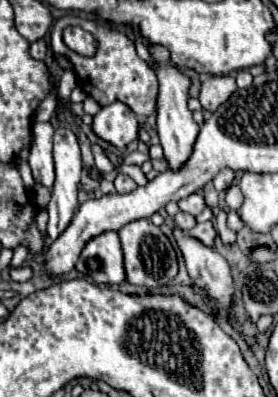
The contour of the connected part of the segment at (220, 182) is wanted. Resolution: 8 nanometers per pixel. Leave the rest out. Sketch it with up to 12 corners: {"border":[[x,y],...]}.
{"border":[[224,168],[216,174],[216,190],[222,192],[232,184],[234,170]]}

